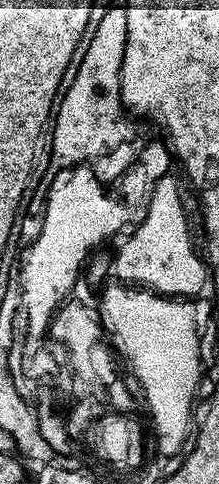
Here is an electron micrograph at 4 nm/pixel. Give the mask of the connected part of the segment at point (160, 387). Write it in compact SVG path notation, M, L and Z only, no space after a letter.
M153 291L126 293L122 297L122 325L114 329L112 345L124 354L136 371L136 379L146 385L150 405L158 413L156 444L163 458L183 452L186 436L191 436L190 412L202 381L202 349L198 346L198 317L189 300L171 299Z

